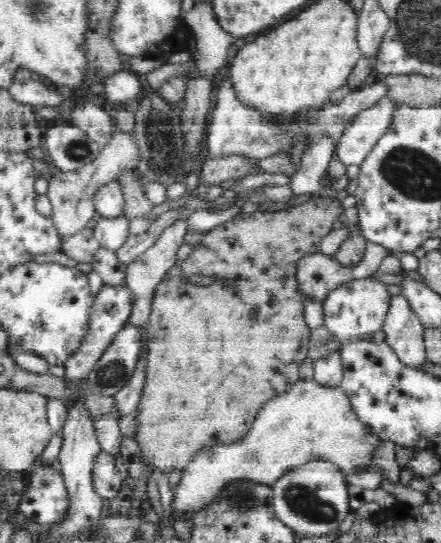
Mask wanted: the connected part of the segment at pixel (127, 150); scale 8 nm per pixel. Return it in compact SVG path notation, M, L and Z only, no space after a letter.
M116 126L116 132L111 140L97 152L96 157L76 171L53 170L52 178L48 181L47 196L52 204L52 215L61 240L83 230L95 212L94 198L96 192L108 182L115 181L117 175L122 175L127 169L139 168L138 148L132 133L123 132Z

